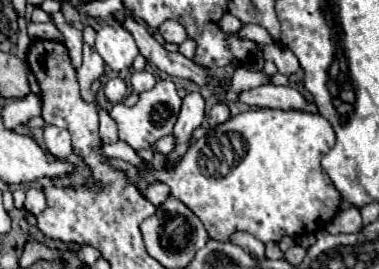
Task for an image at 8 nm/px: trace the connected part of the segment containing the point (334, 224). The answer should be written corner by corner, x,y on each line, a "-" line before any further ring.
351,207
351,209
339,211
339,213
333,217
333,221
325,225
325,231
337,235
337,233
349,233
347,229
357,229
357,233
359,233
361,227
363,227
363,223
361,223
361,213
359,213
355,207

